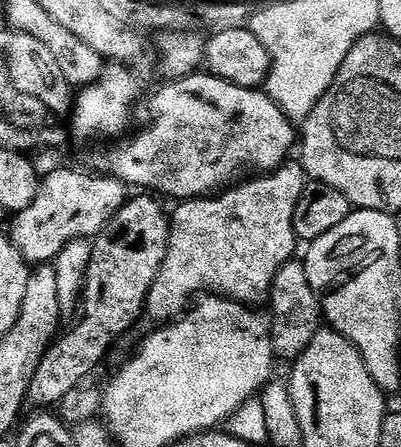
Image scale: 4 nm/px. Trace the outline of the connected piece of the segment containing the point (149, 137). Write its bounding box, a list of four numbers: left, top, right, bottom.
[91,72,298,200]

